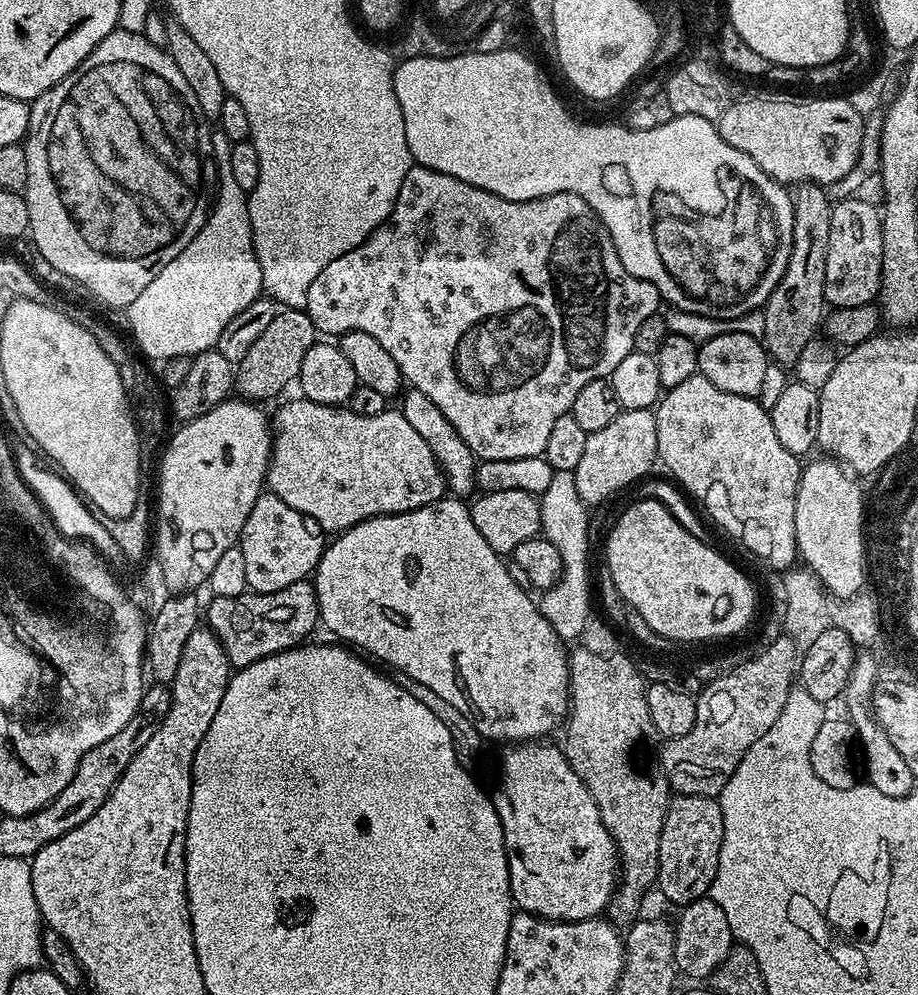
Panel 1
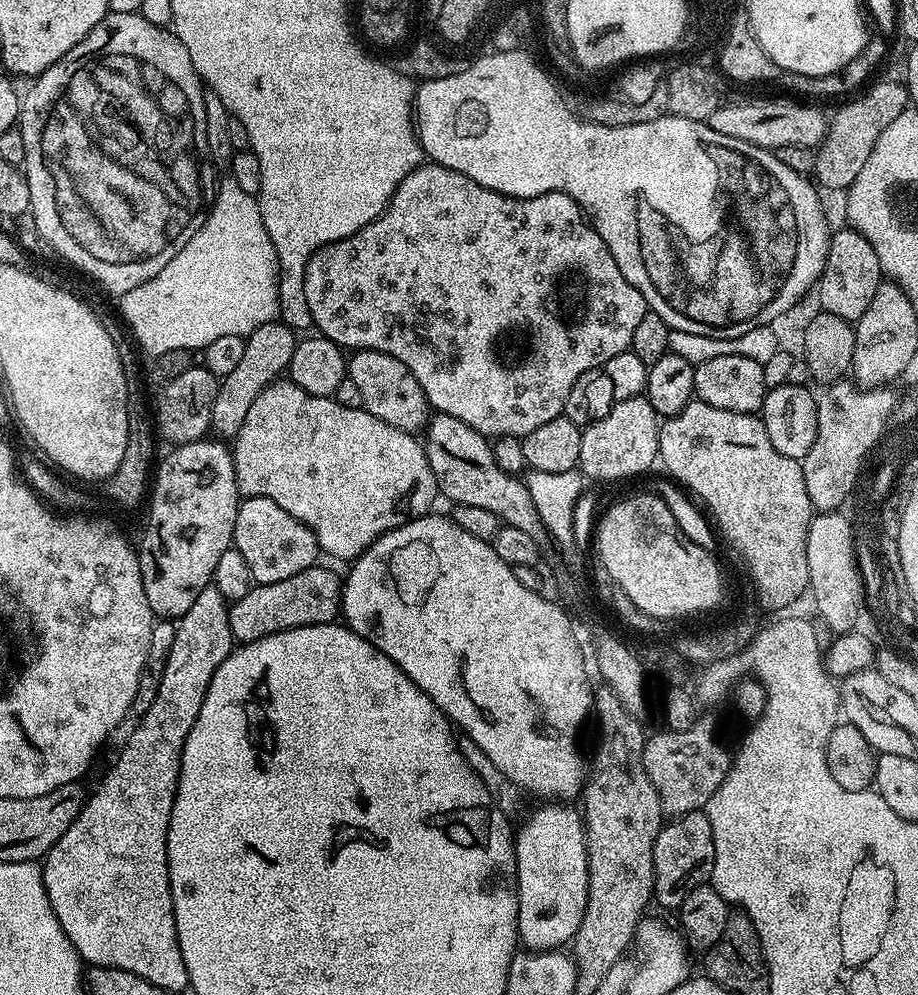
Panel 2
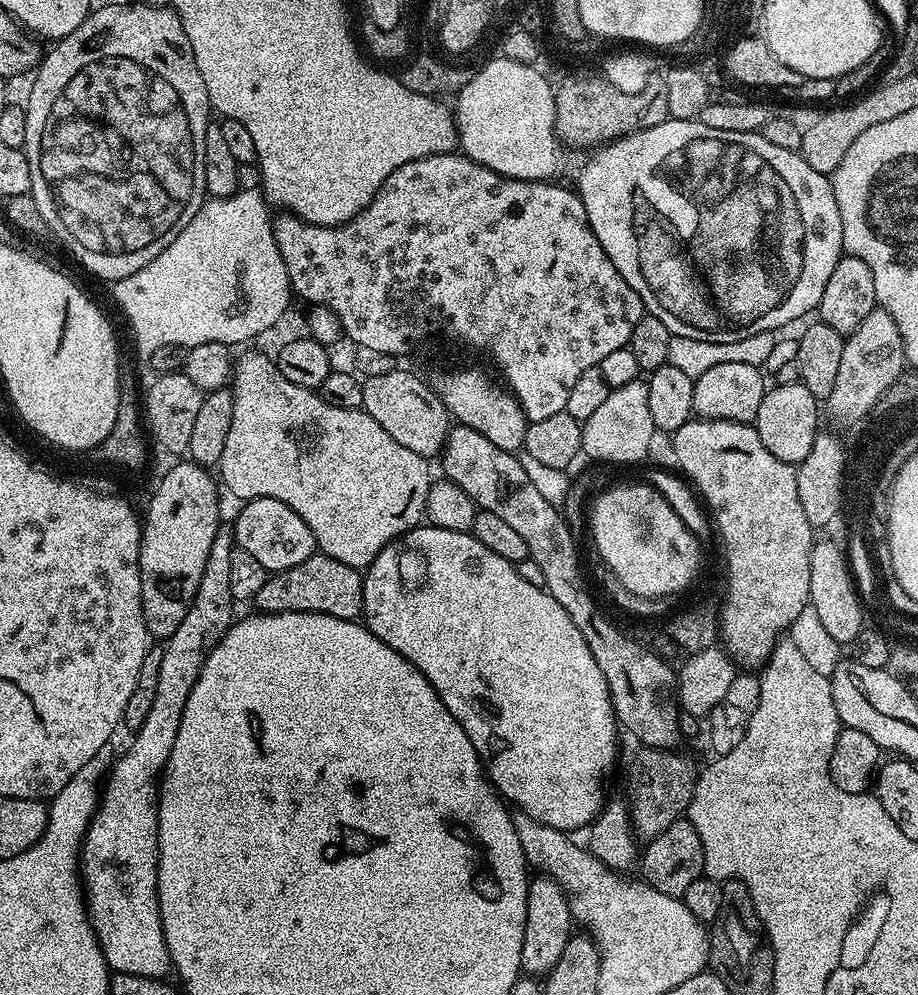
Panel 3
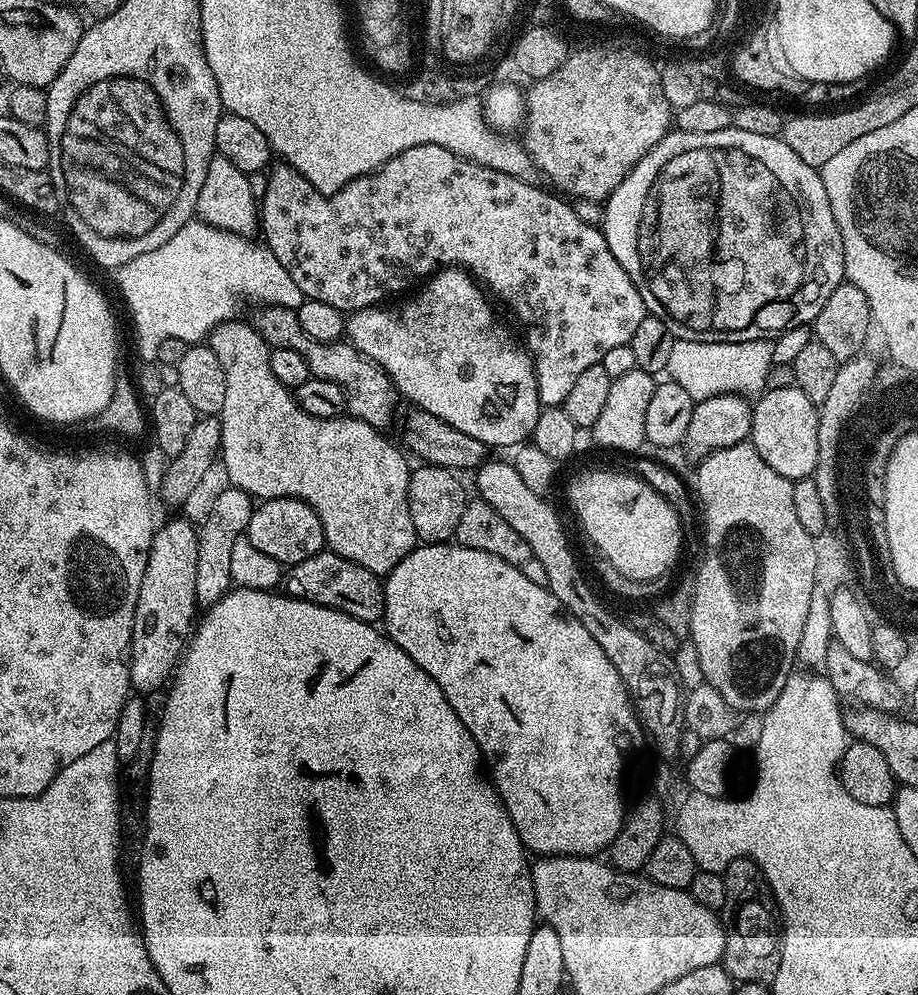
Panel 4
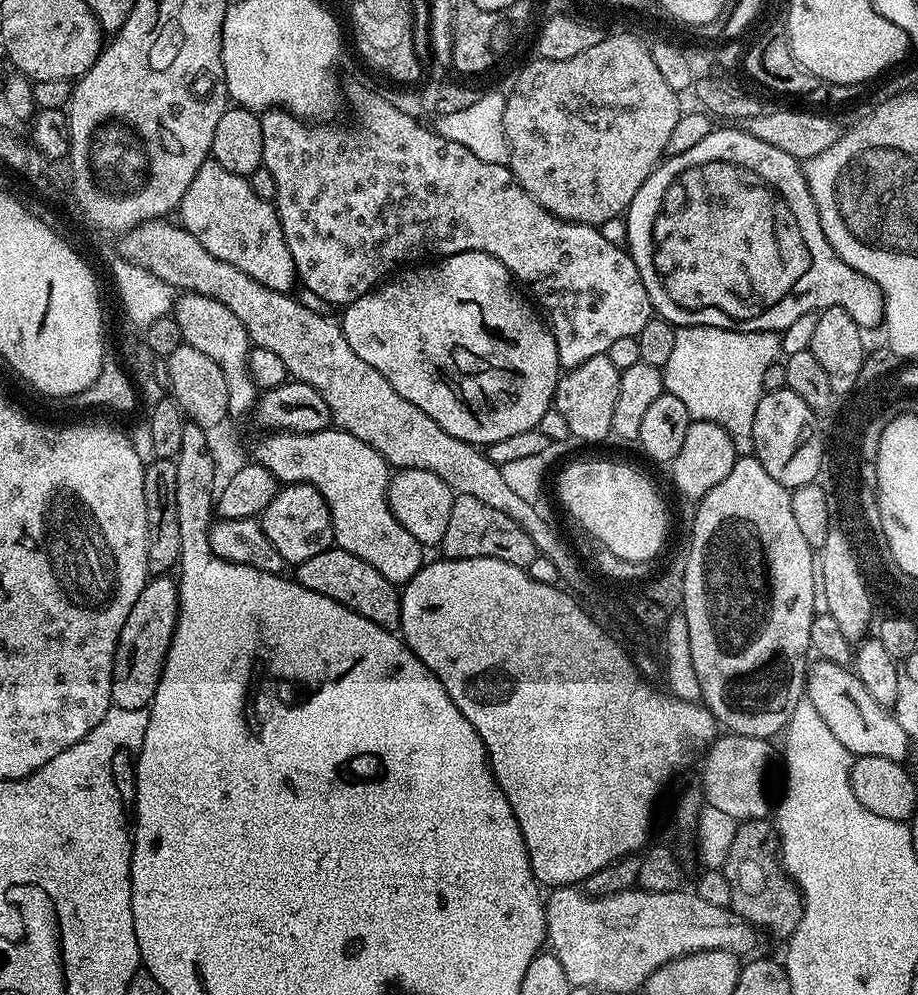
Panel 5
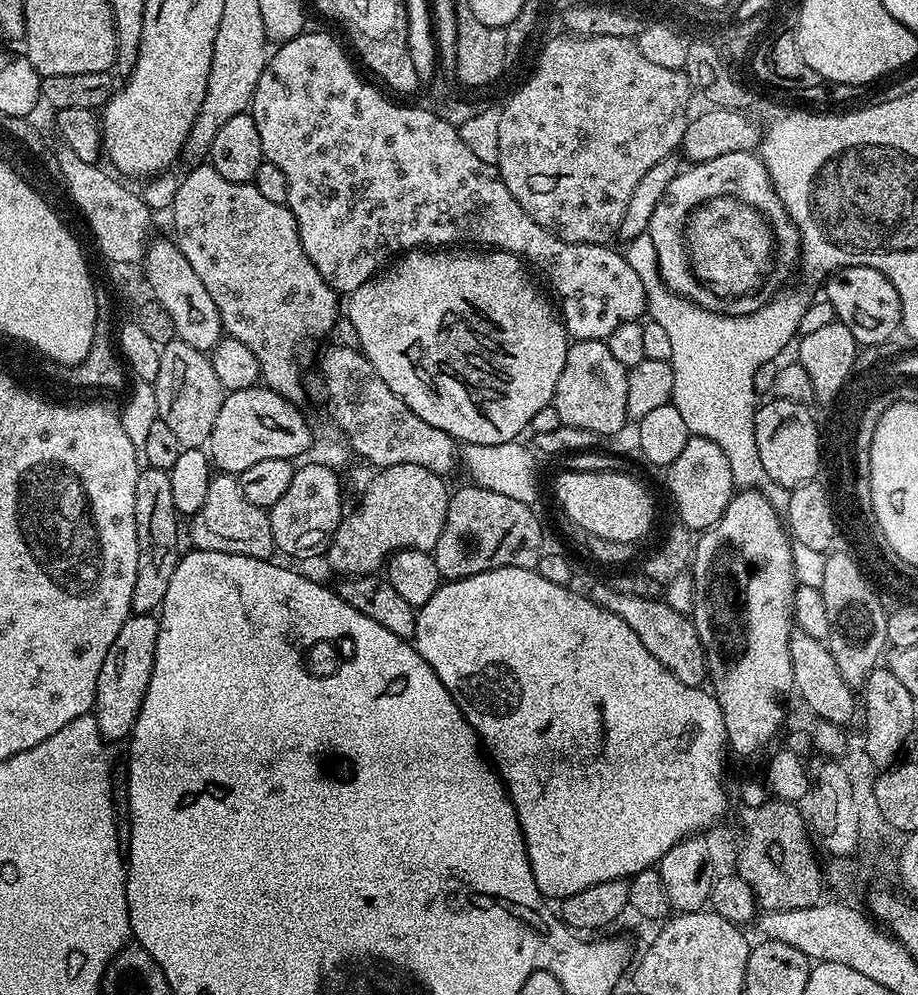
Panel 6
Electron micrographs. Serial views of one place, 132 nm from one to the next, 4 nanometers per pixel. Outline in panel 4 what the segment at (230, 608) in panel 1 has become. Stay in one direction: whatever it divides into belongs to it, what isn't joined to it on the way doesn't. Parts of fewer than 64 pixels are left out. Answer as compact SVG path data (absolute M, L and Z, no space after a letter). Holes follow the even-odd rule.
M325 550L291 565L287 569L283 591L297 600L309 600L318 606L350 614L367 624L376 624L384 614L384 585L381 577L374 575L366 566L342 558L331 550Z

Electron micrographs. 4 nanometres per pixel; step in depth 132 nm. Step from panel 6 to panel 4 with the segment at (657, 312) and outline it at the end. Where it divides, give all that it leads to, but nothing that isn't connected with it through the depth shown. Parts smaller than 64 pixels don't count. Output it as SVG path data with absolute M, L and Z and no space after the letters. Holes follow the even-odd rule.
M747 340L746 342L674 342L666 372L695 402L717 396L723 392L760 394L766 388L766 374L772 369L772 340Z

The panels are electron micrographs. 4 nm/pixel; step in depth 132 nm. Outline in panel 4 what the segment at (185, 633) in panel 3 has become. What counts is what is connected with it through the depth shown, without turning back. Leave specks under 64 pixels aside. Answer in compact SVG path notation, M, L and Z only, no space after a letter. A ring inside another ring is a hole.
M224 486L224 489L212 500L208 513L204 516L204 525L198 528L198 582L196 583L196 602L201 609L207 610L217 604L233 587L230 574L230 550L247 533L248 523L254 507L253 497L241 488Z

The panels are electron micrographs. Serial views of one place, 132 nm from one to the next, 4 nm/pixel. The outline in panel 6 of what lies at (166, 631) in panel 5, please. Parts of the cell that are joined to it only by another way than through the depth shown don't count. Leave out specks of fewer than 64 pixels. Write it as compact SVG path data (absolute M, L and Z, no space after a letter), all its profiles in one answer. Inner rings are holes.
M133 614L122 630L118 630L118 638L114 638L110 650L106 650L106 662L102 662L102 670L98 670L94 709L98 730L105 741L123 741L131 737L132 728L138 722L138 714L142 710L142 698L146 698L146 686L150 686L159 629L160 621L155 615Z

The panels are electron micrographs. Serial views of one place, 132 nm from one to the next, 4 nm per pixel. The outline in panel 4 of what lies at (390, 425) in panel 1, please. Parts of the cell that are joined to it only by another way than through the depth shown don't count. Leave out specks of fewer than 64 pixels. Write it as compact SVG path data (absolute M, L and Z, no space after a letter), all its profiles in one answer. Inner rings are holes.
M228 320L206 337L208 347L214 350L222 366L226 382L226 402L222 402L218 415L222 426L219 459L222 464L224 460L227 483L231 487L241 488L260 502L273 500L276 496L305 500L318 514L325 545L331 551L358 562L358 566L366 566L366 570L376 576L387 577L394 566L409 556L418 544L408 501L412 477L409 457L399 443L391 444L381 429L370 426L364 420L357 420L355 416L345 414L318 418L314 414L306 414L306 410L302 410L296 401L293 389L274 378L270 370L270 345L261 336L260 329L251 323L242 324L240 320Z

